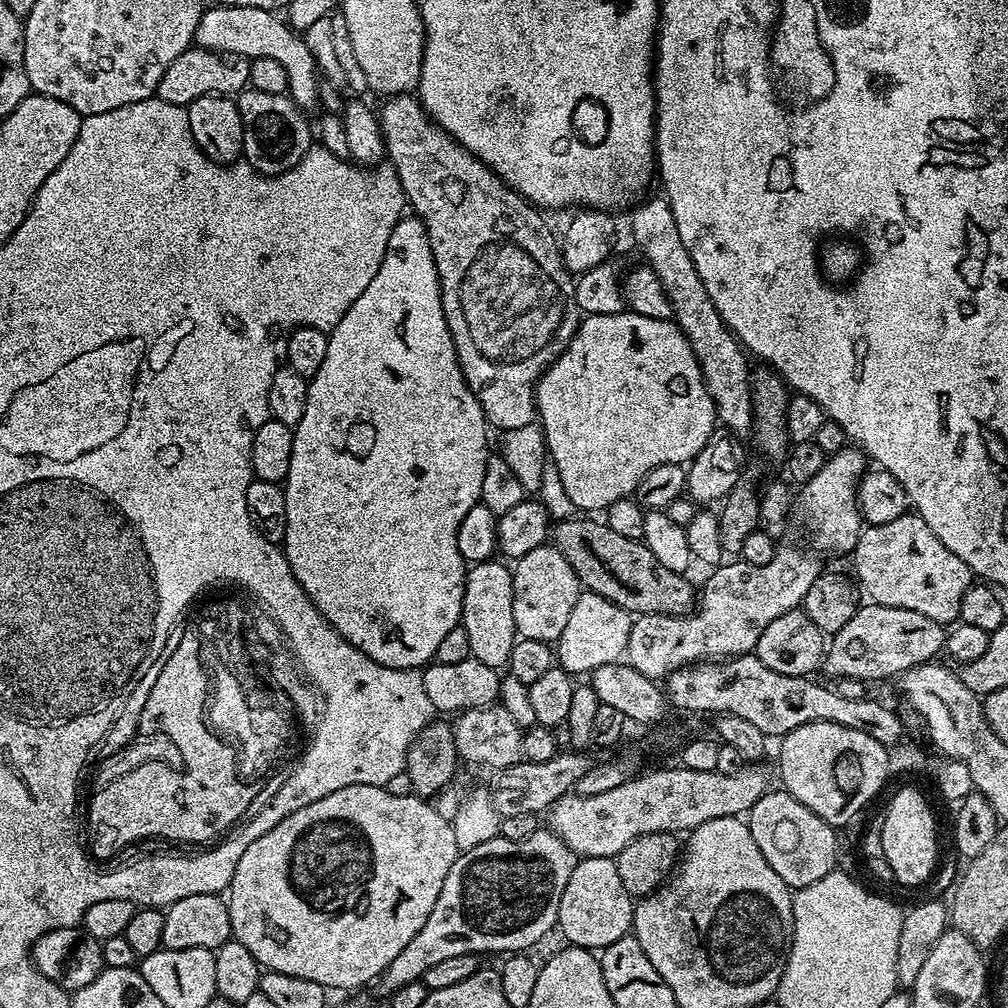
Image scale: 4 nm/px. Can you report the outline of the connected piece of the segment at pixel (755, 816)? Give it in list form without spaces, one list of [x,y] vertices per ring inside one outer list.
[[[765,792],[746,814],[746,823],[750,834],[754,834],[754,842],[758,842],[758,850],[762,850],[762,858],[774,866],[774,874],[793,890],[810,886],[810,882],[818,882],[818,878],[826,878],[826,874],[837,867],[837,829],[818,818],[818,814],[806,810],[806,806],[789,792]]]

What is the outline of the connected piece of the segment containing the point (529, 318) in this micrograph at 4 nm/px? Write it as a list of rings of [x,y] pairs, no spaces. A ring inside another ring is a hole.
[[[415,95],[389,96],[383,103],[384,105],[378,108],[378,121],[380,134],[384,138],[386,160],[392,165],[402,182],[407,207],[423,222],[424,233],[430,238],[430,250],[434,254],[434,266],[438,270],[440,279],[440,297],[444,307],[444,317],[450,334],[454,338],[454,346],[464,380],[470,386],[474,398],[478,398],[484,411],[484,419],[493,429],[497,428],[501,433],[506,430],[518,430],[518,426],[526,426],[537,419],[536,384],[540,381],[540,375],[563,354],[566,346],[574,338],[576,327],[580,325],[582,313],[576,301],[576,280],[573,273],[564,267],[561,245],[558,243],[557,237],[556,240],[552,237],[547,222],[540,217],[542,212],[539,207],[529,204],[513,188],[509,188],[492,169],[483,164],[474,154],[470,154],[470,150],[466,150],[454,137],[446,134],[446,130],[433,124]]]

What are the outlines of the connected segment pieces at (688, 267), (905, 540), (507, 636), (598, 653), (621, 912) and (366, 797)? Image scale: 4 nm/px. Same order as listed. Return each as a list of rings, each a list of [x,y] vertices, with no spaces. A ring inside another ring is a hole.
[[[645,199],[640,202],[645,204],[637,203],[631,209],[632,236],[636,239],[641,254],[648,259],[645,260],[647,267],[652,268],[662,282],[674,323],[686,334],[698,358],[708,393],[716,407],[717,421],[730,432],[747,433],[752,426],[749,357],[718,314],[714,302],[710,302],[710,294],[706,294],[706,286],[702,286],[702,278],[698,278],[698,270],[694,270],[694,262],[686,246],[682,246],[682,238],[678,234],[678,226],[667,199],[659,199]]]
[[[905,514],[894,518],[894,522],[868,524],[861,531],[855,548],[850,553],[852,568],[856,571],[855,579],[869,601],[882,606],[894,606],[902,610],[918,610],[918,614],[926,614],[926,618],[934,618],[934,622],[945,626],[951,625],[960,615],[962,594],[973,584],[974,577],[970,566],[958,558],[951,550],[946,550],[942,542],[938,542],[938,534],[922,522],[915,514]]]
[[[491,558],[473,563],[464,573],[464,597],[460,624],[470,638],[471,659],[485,668],[503,669],[510,650],[518,639],[514,626],[514,582],[512,568],[499,559]]]
[[[587,590],[581,591],[578,602],[574,602],[574,610],[566,622],[566,627],[554,644],[559,667],[569,674],[590,674],[598,670],[598,666],[623,661],[630,642],[633,619],[633,613],[627,612],[622,606],[614,606],[610,598],[602,598],[602,594]]]
[[[585,856],[573,863],[570,882],[566,882],[566,890],[562,890],[556,919],[558,932],[573,948],[603,950],[632,932],[633,911],[634,897],[622,886],[615,859]]]
[[[342,786],[342,790],[334,790],[334,794],[326,794],[326,798],[318,798],[318,802],[310,802],[310,806],[302,806],[302,810],[294,810],[274,830],[266,830],[262,838],[250,842],[242,858],[238,858],[238,866],[234,870],[232,886],[226,893],[226,903],[230,914],[230,926],[234,939],[242,942],[250,954],[259,962],[261,969],[282,974],[295,974],[297,978],[310,978],[310,982],[318,982],[324,989],[360,988],[372,979],[383,977],[384,972],[406,950],[406,945],[422,926],[426,926],[426,918],[430,918],[430,910],[434,910],[434,902],[438,902],[438,893],[442,891],[442,882],[446,882],[446,874],[450,874],[450,866],[454,866],[458,855],[452,820],[444,817],[427,799],[415,794],[399,796],[396,792],[388,792],[384,786]]]

